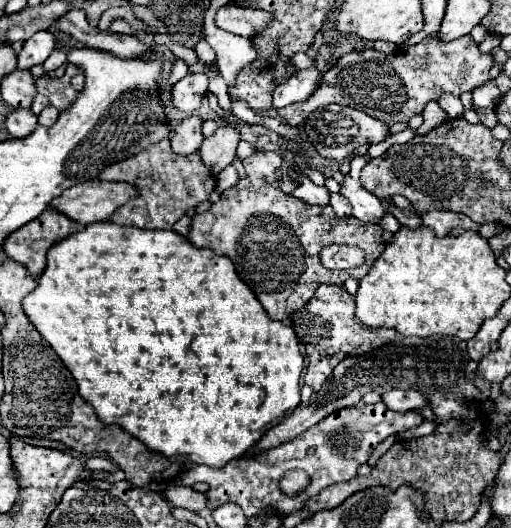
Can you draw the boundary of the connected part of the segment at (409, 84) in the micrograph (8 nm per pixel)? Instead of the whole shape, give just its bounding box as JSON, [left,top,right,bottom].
[277,34,491,126]

